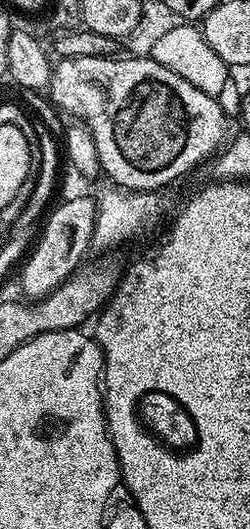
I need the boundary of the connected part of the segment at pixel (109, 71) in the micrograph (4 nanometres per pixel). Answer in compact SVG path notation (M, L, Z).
M75 57L74 59L58 58L53 68L53 75L49 78L49 86L47 88L48 98L54 107L60 109L66 116L74 115L74 120L80 121L88 127L91 137L95 141L95 149L99 153L99 161L101 162L102 172L107 176L110 175L114 179L118 188L127 191L157 191L165 187L168 183L173 183L176 179L181 179L188 173L192 167L197 167L201 162L212 160L214 156L222 150L225 139L225 111L220 107L218 100L203 93L202 89L197 89L195 85L191 85L190 81L185 81L183 77L179 77L177 73L173 73L171 69L165 68L163 65L156 63L154 59L126 57Z

